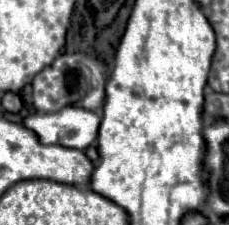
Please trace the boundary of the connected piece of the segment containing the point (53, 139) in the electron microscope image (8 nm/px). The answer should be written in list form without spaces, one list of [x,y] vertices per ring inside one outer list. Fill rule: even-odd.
[[[63,107],[57,113],[33,113],[23,123],[25,127],[29,127],[39,135],[39,141],[43,145],[61,145],[61,147],[85,151],[99,135],[99,119],[101,117],[95,111],[83,107]]]

